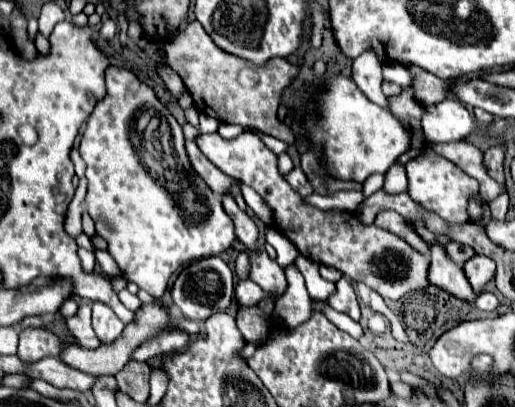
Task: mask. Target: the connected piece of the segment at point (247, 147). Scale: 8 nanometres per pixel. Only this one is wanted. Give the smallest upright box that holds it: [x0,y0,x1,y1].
[195,133,429,301]

